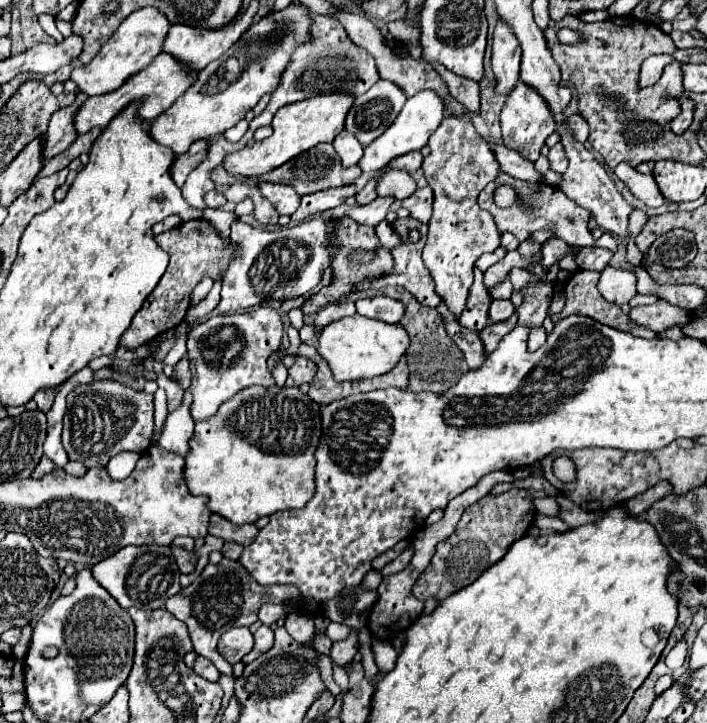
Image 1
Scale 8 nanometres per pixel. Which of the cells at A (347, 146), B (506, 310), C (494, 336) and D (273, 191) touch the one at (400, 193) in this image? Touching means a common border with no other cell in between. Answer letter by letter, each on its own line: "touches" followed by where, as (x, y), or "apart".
A: apart
B: apart
C: apart
D: apart

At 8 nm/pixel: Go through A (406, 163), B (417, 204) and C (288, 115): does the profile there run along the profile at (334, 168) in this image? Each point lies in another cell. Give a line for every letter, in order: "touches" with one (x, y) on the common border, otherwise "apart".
A: apart
B: apart
C: touches (288, 160)

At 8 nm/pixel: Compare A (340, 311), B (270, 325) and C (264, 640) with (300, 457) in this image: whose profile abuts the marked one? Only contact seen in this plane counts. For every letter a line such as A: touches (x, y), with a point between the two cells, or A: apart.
A: apart
B: touches (233, 396)
C: apart

